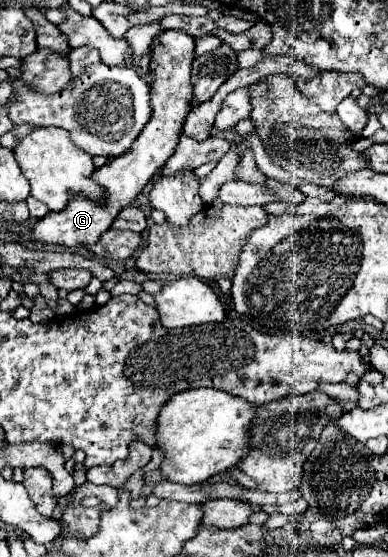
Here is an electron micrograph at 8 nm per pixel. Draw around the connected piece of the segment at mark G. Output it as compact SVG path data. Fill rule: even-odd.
M162 31L158 35L158 45L154 45L150 63L150 67L154 69L154 85L152 85L154 113L146 123L146 129L142 129L138 139L132 143L130 151L110 159L104 167L92 173L92 181L104 187L104 197L100 201L82 195L70 195L70 201L62 211L52 211L36 223L34 239L44 243L60 243L66 247L94 243L114 223L114 217L120 213L120 209L130 205L138 197L138 193L148 185L154 173L158 173L162 165L174 155L174 149L178 145L184 119L190 113L190 101L194 89L190 83L192 61L194 61L194 37L186 35L184 31Z

